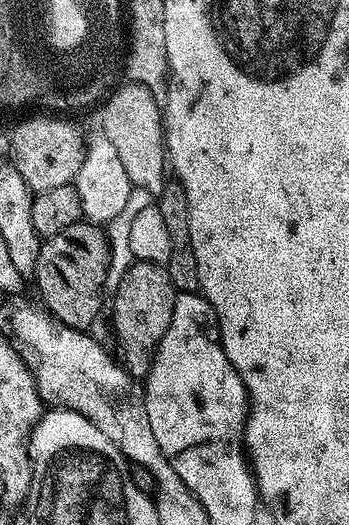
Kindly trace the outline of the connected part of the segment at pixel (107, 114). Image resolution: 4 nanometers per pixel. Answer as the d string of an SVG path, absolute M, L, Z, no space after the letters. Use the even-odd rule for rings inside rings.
M126 82L119 85L102 106L100 112L101 135L103 139L114 146L114 150L117 151L118 158L121 159L126 176L130 179L132 186L146 190L154 198L159 197L166 183L166 177L164 177L164 168L166 172L166 145L164 143L163 113L157 95L142 84Z

